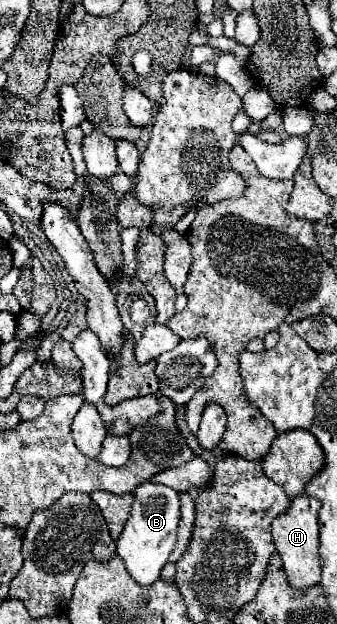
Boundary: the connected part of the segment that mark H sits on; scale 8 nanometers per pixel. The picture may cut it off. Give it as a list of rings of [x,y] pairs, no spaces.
[[[297,496],[291,500],[291,506],[287,512],[279,514],[273,520],[273,540],[277,546],[277,552],[283,556],[283,568],[289,578],[289,584],[295,588],[309,588],[319,582],[321,568],[319,568],[319,524],[317,524],[317,512],[321,502],[311,496]]]

